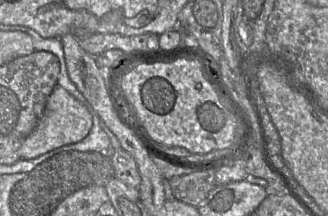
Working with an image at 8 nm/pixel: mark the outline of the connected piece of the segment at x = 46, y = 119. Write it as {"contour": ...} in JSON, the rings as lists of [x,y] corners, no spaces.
{"contour":[[[57,84],[47,100],[40,121],[19,149],[20,160],[30,160],[56,148],[80,142],[91,128],[92,116],[87,108]]]}

